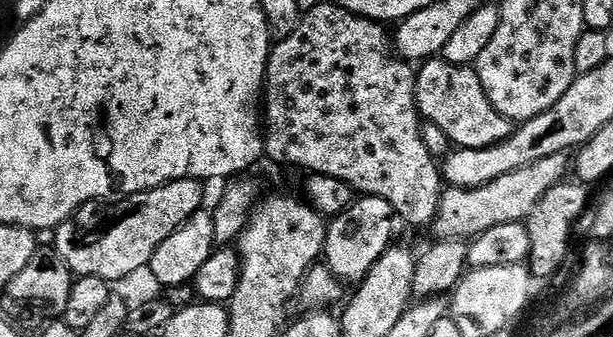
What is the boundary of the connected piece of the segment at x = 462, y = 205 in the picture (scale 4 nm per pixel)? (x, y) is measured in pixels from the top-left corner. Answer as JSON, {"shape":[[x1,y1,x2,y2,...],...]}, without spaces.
{"shape":[[534,169,534,173,518,171,518,177,508,177,503,173,501,177,474,188,447,188,438,203,436,225,446,235,464,231,477,235,483,229,504,223,507,219,521,218,547,189,556,184,559,183,554,180,554,169]]}

